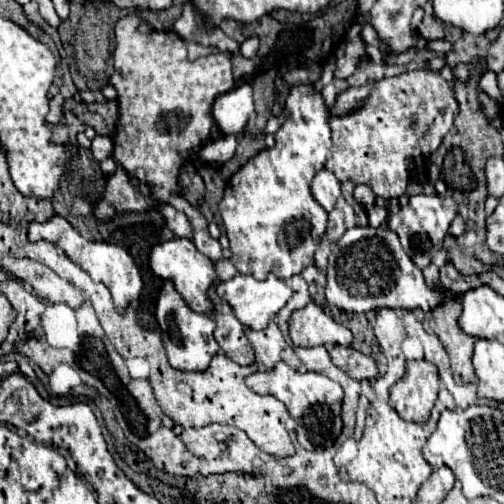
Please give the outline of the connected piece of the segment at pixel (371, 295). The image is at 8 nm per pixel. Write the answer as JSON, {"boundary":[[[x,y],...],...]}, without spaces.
{"boundary":[[[355,226],[347,230],[331,250],[325,296],[329,304],[345,312],[369,312],[375,308],[433,310],[439,306],[441,294],[445,294],[443,288],[431,290],[425,286],[421,270],[411,262],[401,248],[397,234],[387,226]]]}

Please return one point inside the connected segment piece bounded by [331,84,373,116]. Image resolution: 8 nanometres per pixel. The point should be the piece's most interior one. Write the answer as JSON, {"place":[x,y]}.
{"place":[349,98]}

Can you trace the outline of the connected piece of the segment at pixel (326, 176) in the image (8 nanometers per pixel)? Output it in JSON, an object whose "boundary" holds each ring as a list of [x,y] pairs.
{"boundary":[[[323,168],[321,172],[315,174],[315,178],[311,182],[311,194],[327,212],[331,212],[341,194],[341,184],[333,172]]]}

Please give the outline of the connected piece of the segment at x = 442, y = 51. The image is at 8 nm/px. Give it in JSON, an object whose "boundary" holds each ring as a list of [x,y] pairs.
{"boundary":[[[429,40],[427,42],[427,50],[431,50],[431,52],[435,52],[437,56],[445,56],[447,52],[451,52],[451,44],[445,40]]]}

